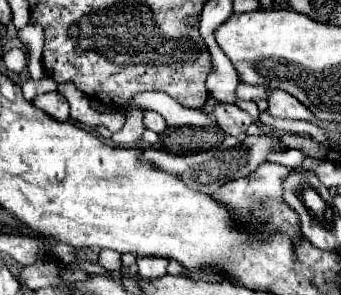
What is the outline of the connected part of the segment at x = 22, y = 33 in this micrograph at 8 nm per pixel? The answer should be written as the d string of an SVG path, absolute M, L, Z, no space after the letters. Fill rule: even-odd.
M30 20L22 30L18 30L18 38L24 44L24 48L28 50L28 72L30 72L30 78L42 80L46 76L44 66L42 66L42 46L44 46L42 28L38 26L38 22Z

